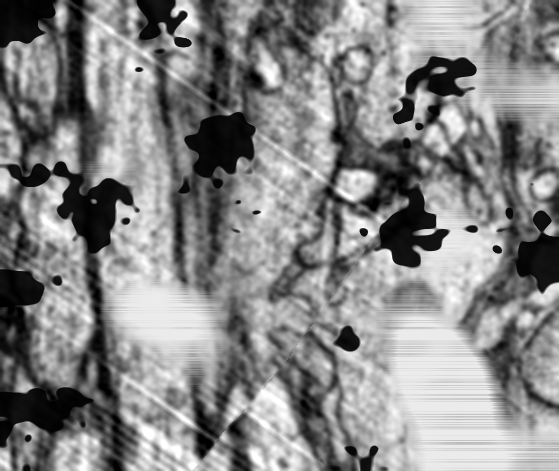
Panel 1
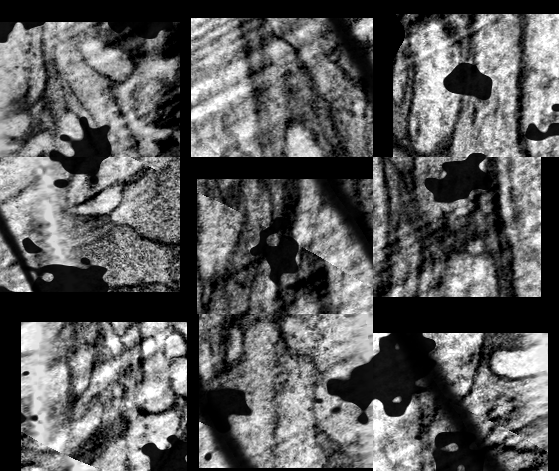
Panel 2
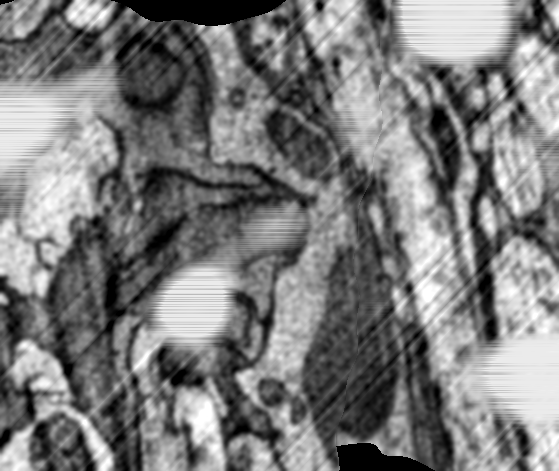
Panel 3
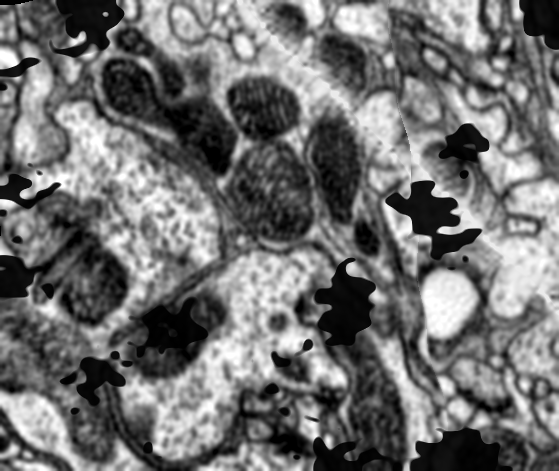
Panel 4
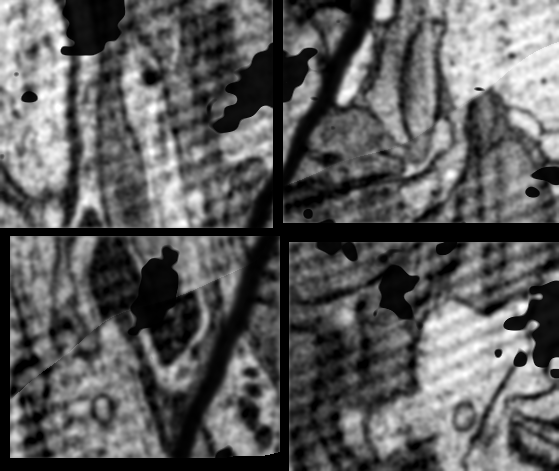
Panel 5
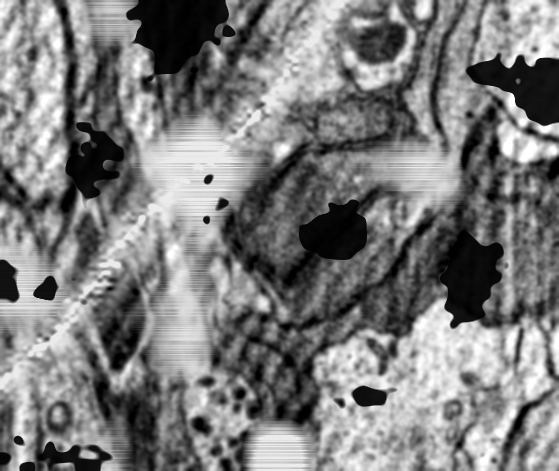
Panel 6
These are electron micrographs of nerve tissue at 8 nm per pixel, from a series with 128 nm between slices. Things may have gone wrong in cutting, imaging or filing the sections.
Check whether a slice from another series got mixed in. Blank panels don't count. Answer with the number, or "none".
4

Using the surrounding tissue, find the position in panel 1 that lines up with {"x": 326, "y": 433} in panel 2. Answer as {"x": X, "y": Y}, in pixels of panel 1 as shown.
{"x": 342, "y": 121}

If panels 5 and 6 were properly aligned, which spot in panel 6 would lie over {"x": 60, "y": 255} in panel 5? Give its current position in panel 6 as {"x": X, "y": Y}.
{"x": 49, "y": 264}

